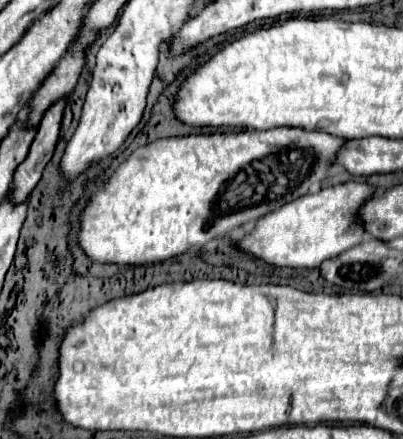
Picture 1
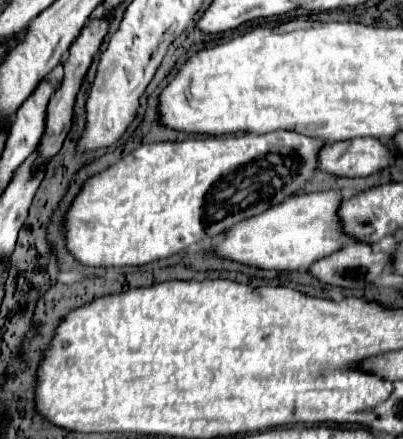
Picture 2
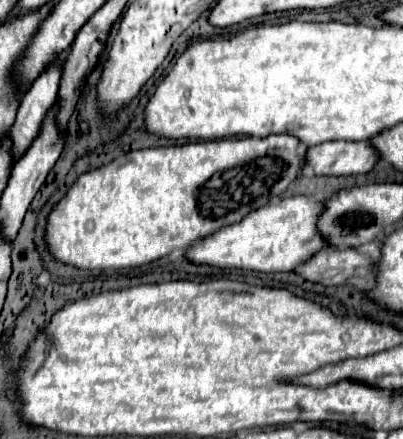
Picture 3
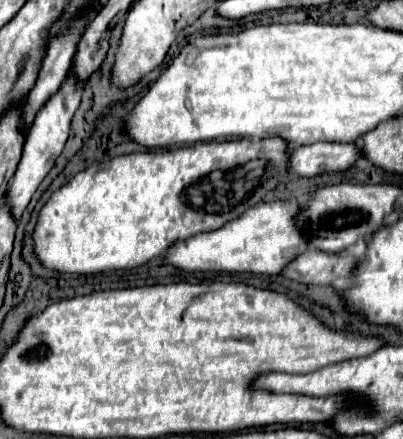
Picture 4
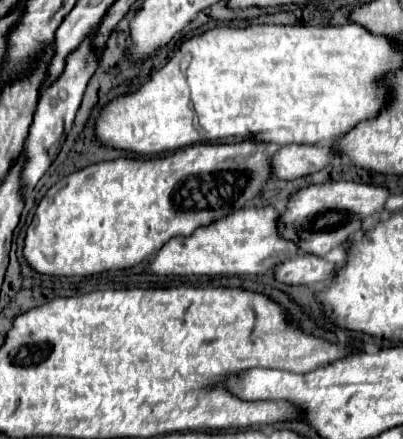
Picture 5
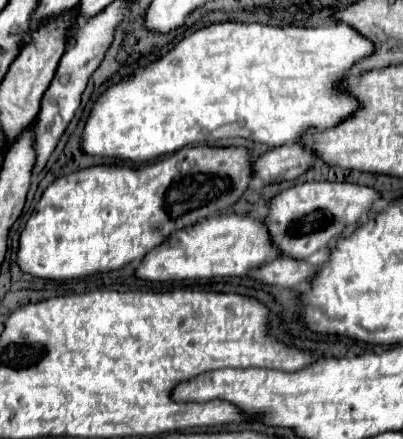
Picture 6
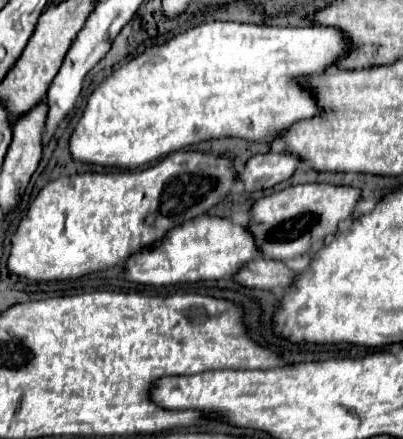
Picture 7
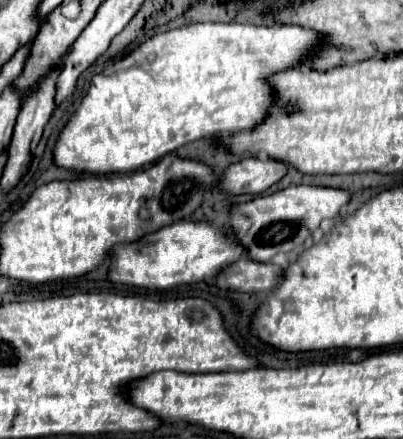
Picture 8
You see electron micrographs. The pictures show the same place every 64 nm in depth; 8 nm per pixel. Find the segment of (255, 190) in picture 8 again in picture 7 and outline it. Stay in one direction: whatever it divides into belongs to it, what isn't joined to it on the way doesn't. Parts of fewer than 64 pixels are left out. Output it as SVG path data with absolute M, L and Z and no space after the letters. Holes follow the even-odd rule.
M270 150L268 154L256 154L246 162L244 172L240 172L240 182L244 182L248 192L270 188L294 176L300 164L304 164L300 156L286 150Z

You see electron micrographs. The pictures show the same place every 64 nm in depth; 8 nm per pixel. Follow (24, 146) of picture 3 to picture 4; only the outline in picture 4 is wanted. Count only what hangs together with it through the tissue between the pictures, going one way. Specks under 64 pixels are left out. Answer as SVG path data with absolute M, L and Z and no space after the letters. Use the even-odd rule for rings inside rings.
M84 10L78 16L78 20L72 22L70 30L64 32L64 36L50 40L48 52L38 72L38 80L34 88L28 92L24 106L22 106L22 134L24 136L28 134L32 120L36 120L36 112L40 112L40 108L60 90L60 84L66 80L68 68L72 64L72 56L76 52L76 44L84 32L84 26L88 24L88 20L92 20L92 16L96 16L96 12Z

